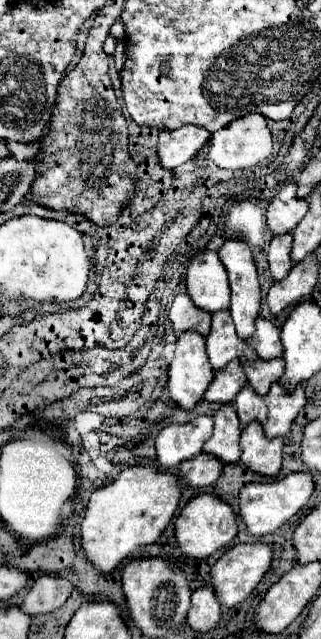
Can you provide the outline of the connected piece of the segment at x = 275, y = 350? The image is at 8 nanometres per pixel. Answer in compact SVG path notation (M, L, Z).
M261 316L255 320L255 332L253 332L253 336L247 338L247 342L255 348L255 352L263 360L283 356L283 344L279 340L279 328Z

